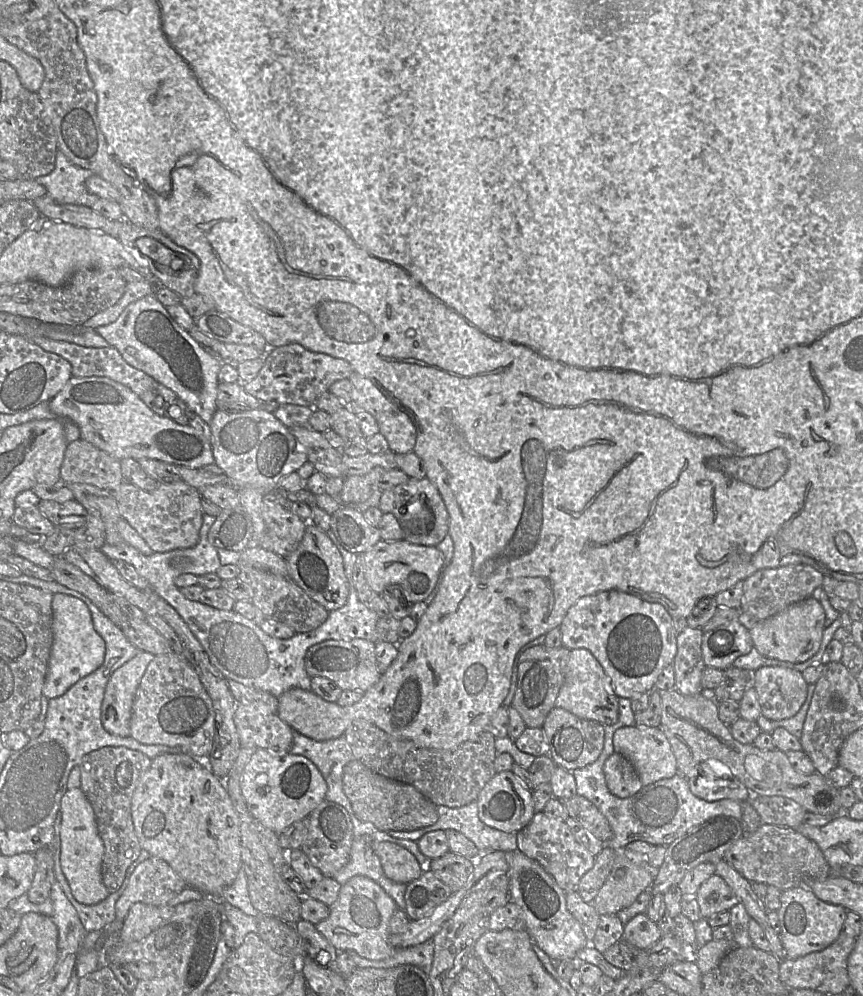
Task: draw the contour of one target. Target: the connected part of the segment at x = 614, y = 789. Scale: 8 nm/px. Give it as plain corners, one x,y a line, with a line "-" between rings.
614,752
606,759
603,772
609,791
619,798
633,796
643,787
631,762
620,753

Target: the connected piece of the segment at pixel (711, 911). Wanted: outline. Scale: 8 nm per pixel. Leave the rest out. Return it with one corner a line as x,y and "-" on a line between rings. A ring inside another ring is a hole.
713,874
699,888
694,897
700,908
702,918
729,911
739,902
728,884
718,875

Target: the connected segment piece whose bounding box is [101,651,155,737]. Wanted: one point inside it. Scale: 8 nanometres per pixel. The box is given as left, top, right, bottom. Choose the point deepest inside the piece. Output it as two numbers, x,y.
116,708

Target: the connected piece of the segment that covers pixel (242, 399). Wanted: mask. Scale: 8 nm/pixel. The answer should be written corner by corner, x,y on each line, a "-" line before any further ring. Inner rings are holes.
218,382
217,386
217,409
228,412
241,412
262,408
263,402
248,394
243,384

